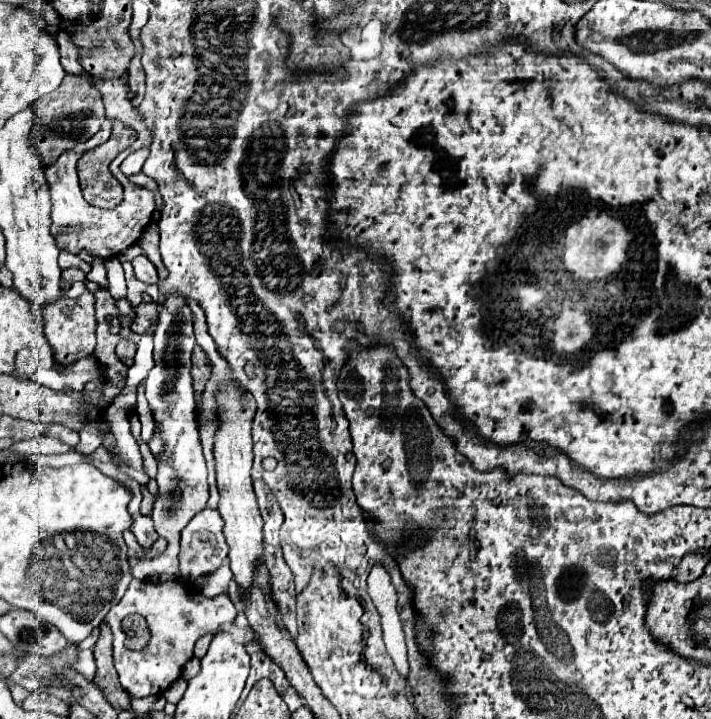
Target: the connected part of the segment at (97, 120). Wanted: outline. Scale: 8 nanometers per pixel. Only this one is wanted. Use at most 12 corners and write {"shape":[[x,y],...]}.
{"shape":[[66,74],[38,98],[32,144],[44,168],[92,138],[104,104],[92,78]]}

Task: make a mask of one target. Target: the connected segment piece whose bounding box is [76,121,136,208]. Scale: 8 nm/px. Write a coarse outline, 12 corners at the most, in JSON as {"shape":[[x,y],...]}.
{"shape":[[114,121],[106,144],[86,152],[76,170],[88,204],[112,208],[122,186],[108,164],[134,142]]}

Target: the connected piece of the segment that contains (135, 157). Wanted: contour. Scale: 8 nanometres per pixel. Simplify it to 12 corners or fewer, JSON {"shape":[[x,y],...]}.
{"shape":[[148,148],[132,152],[120,164],[126,176],[142,172]]}

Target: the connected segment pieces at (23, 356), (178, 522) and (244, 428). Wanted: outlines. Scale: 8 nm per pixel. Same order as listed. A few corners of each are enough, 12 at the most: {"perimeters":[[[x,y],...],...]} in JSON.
{"perimeters":[[[18,352],[16,374],[24,380],[36,370],[30,358],[30,352]],[[186,298],[164,300],[146,384],[166,450],[158,498],[132,530],[139,580],[180,576],[180,530],[206,506]],[[236,384],[218,394],[214,458],[230,570],[250,592],[262,560],[252,490],[256,402]]]}

